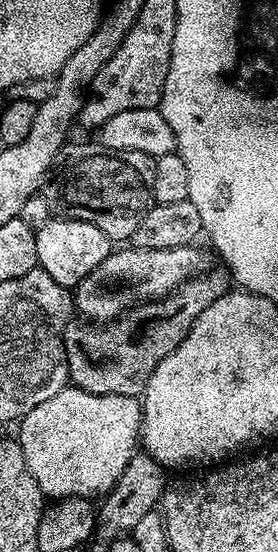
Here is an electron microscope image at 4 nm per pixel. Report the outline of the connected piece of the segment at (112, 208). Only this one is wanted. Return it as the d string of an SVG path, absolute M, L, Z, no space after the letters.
M95 150L89 156L76 160L64 168L64 181L60 184L60 196L72 208L80 208L79 219L88 220L102 230L113 242L127 241L138 230L138 222L146 218L154 201L150 183L150 157L141 152L114 152Z

